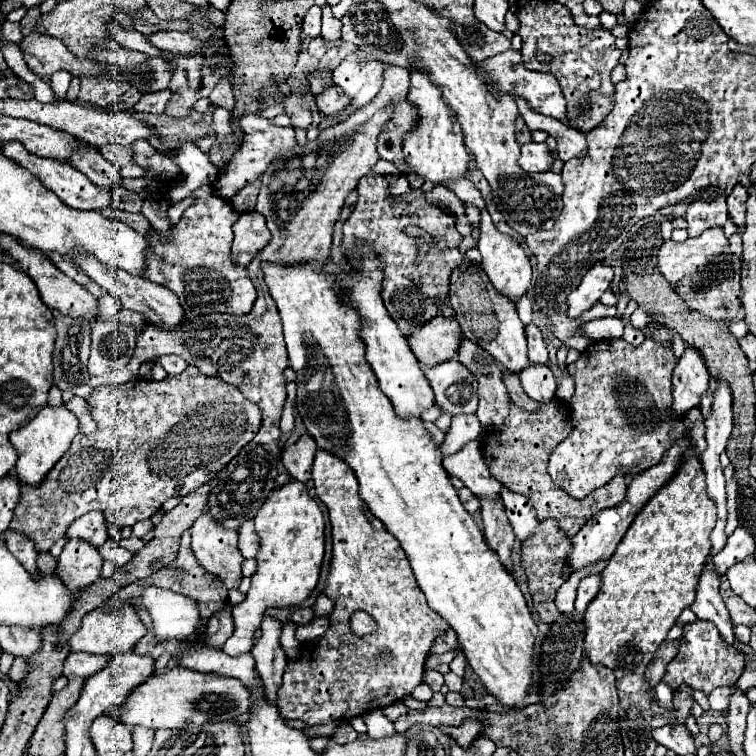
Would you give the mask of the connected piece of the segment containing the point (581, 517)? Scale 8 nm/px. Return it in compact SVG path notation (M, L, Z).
M548 402L540 404L538 412L524 412L516 404L510 404L510 416L502 428L502 432L490 432L482 444L484 448L484 458L488 462L488 468L492 476L504 484L508 490L530 496L534 502L534 508L538 512L538 520L546 518L556 518L560 522L560 528L568 534L574 536L596 512L602 512L604 508L612 508L624 500L628 484L624 476L616 476L610 480L604 488L598 488L596 492L588 494L584 500L576 500L568 496L564 490L556 488L552 478L548 476L548 458L552 450L572 432L572 420L570 412L566 406Z

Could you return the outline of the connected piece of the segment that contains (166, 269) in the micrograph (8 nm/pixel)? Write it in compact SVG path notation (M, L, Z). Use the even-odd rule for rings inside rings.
M210 186L198 188L194 192L194 198L196 198L196 202L182 214L180 222L176 226L172 226L172 238L174 238L172 242L158 242L156 238L152 238L152 248L148 250L146 276L154 284L160 284L160 286L172 290L188 314L200 314L200 316L206 316L212 312L220 312L220 314L226 312L226 314L238 314L238 316L248 314L256 300L256 288L248 276L248 270L234 266L232 256L230 256L230 248L232 248L232 240L234 240L232 226L240 214L228 202L214 196Z

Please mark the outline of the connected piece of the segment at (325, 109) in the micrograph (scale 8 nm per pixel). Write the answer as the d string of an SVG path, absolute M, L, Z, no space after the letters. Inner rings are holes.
M332 86L316 98L316 106L322 116L338 116L344 108L348 108L348 104L350 100L340 86Z

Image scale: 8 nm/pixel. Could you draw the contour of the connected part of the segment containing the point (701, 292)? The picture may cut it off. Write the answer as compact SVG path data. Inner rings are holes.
M710 228L698 238L684 244L668 240L658 250L658 270L688 304L690 310L700 312L712 320L734 320L740 310L740 258L730 252L722 228Z

